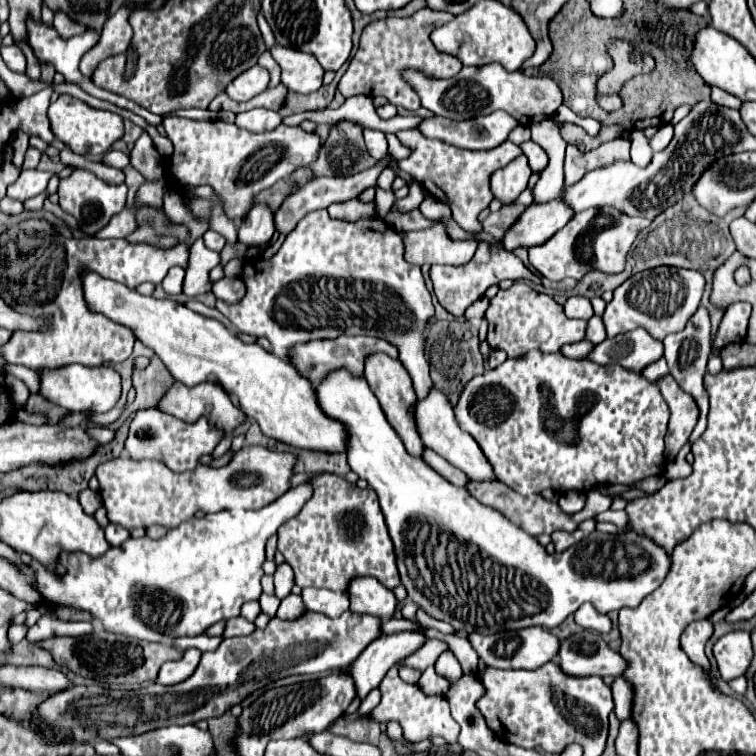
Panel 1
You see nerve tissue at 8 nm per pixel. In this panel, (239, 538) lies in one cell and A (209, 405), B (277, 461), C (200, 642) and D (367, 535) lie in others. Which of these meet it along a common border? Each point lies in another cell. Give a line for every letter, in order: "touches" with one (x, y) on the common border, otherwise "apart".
A: apart
B: touches (274, 500)
C: touches (188, 636)
D: touches (300, 508)

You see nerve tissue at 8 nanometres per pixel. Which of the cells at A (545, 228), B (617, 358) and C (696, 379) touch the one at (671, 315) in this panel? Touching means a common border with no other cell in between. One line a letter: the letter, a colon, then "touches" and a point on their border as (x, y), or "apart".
A: apart
B: touches (637, 328)
C: touches (684, 326)

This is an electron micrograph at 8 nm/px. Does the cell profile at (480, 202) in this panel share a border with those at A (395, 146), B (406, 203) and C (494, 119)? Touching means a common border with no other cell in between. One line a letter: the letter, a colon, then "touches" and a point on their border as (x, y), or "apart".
A: touches (405, 146)
B: touches (419, 184)
C: touches (457, 146)

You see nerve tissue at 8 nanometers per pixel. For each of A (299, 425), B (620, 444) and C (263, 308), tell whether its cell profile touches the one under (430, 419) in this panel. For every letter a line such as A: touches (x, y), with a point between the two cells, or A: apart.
A: apart
B: touches (476, 441)
C: touches (427, 395)

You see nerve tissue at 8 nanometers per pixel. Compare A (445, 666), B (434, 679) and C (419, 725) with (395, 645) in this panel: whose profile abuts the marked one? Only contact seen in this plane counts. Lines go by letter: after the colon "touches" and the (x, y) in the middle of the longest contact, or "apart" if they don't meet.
A: apart
B: apart
C: touches (385, 673)

